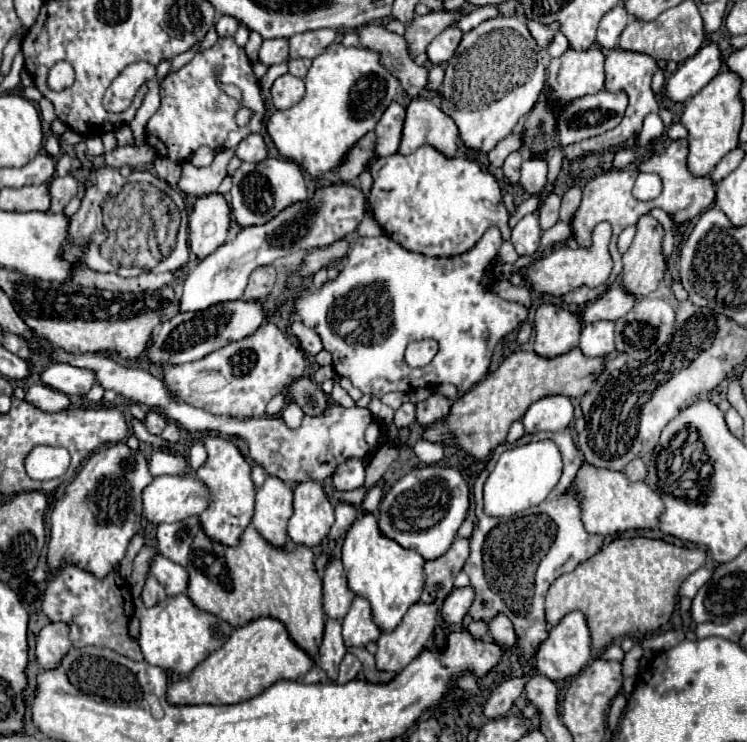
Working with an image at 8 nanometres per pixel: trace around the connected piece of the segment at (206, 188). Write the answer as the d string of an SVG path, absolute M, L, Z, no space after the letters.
M219 150L215 154L215 160L207 168L187 170L187 164L183 164L179 188L191 196L203 196L203 194L215 192L219 188L221 180L225 178L227 164L233 156L235 156L235 150Z

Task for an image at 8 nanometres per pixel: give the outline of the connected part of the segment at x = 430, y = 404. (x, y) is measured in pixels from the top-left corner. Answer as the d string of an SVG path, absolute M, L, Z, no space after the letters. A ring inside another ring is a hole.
M433 394L431 398L427 398L427 400L423 400L415 406L417 422L423 424L423 426L429 426L433 422L441 422L441 420L447 418L449 408L451 408L451 402L445 396Z

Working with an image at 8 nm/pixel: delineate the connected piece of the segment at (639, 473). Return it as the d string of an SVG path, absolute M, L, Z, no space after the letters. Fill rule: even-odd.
M635 458L635 460L631 460L631 462L625 466L625 474L627 474L627 478L629 478L631 482L645 480L645 476L647 476L647 468L645 468L643 460Z

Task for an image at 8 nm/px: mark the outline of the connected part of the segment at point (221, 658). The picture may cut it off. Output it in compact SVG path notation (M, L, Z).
M261 616L235 628L231 638L215 654L207 656L187 678L173 682L167 696L175 704L235 704L255 698L255 694L261 694L267 686L283 678L301 680L313 666L315 660L291 640L281 620Z

